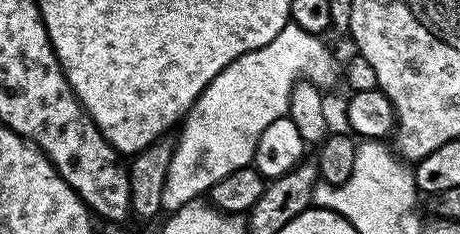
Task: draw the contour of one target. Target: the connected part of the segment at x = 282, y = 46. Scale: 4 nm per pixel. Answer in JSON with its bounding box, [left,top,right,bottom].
[161,21,335,212]

